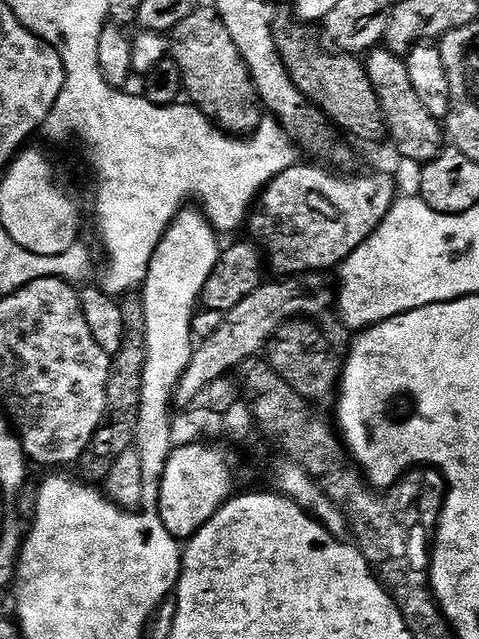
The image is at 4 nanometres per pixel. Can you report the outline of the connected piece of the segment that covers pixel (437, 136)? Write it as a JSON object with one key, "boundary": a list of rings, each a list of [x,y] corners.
{"boundary":[[[387,47],[372,49],[366,59],[368,78],[374,87],[374,95],[378,95],[378,103],[384,116],[384,128],[390,141],[407,158],[421,163],[433,161],[440,150],[445,148],[446,133],[441,122],[434,115],[430,115],[426,107],[422,107],[422,99],[418,99],[418,94],[414,92],[414,83],[410,83],[407,60]]]}

